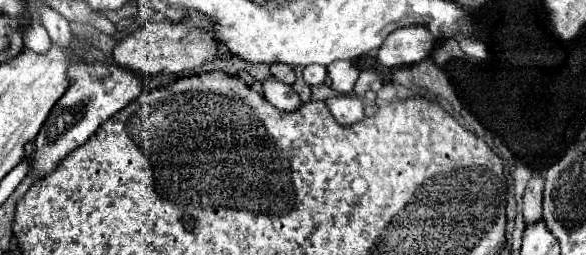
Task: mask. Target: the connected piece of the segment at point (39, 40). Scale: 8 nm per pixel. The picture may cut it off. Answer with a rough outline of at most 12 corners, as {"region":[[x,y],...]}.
{"region":[[39,20],[25,30],[25,46],[45,54],[51,40]]}

